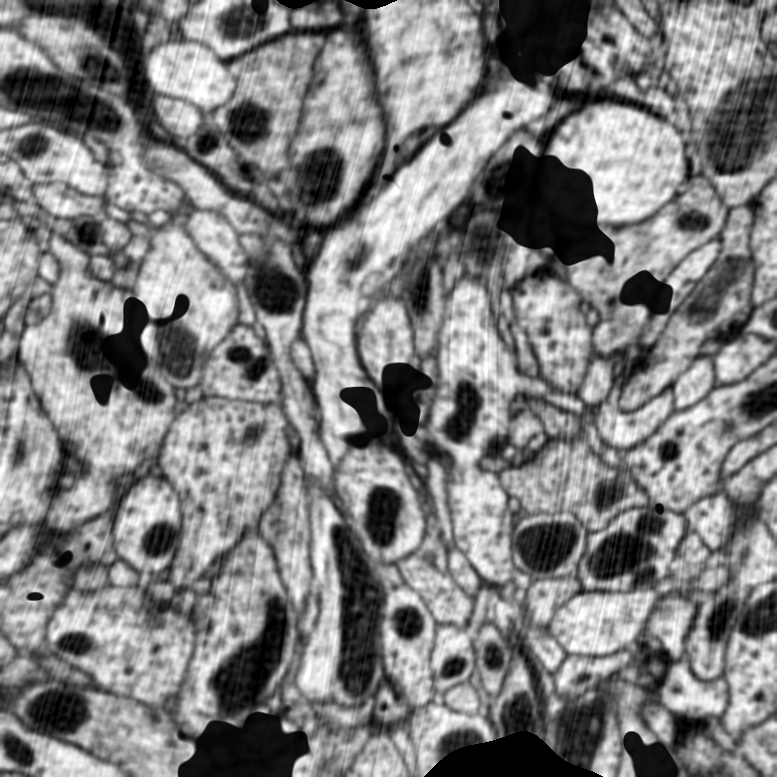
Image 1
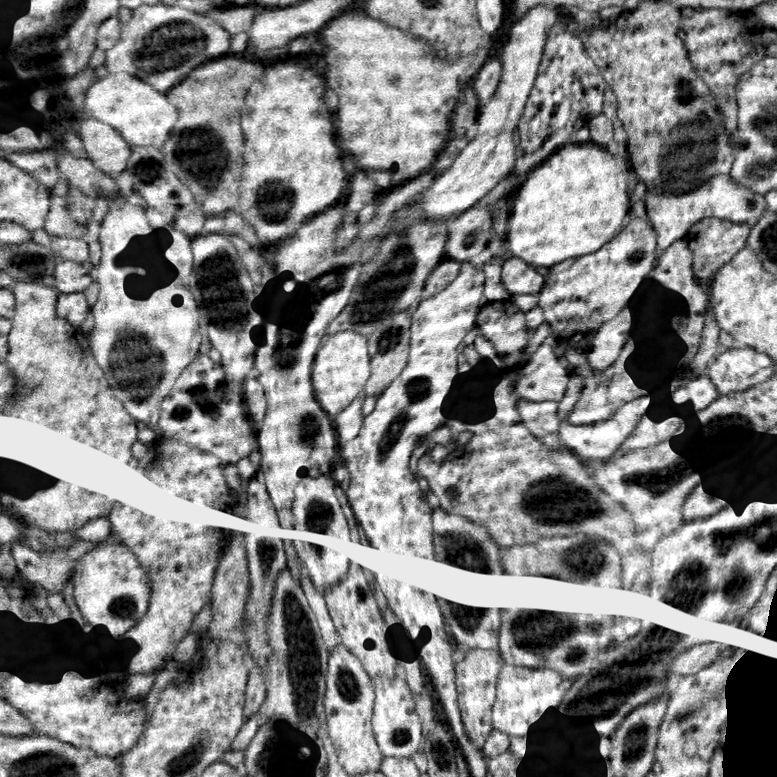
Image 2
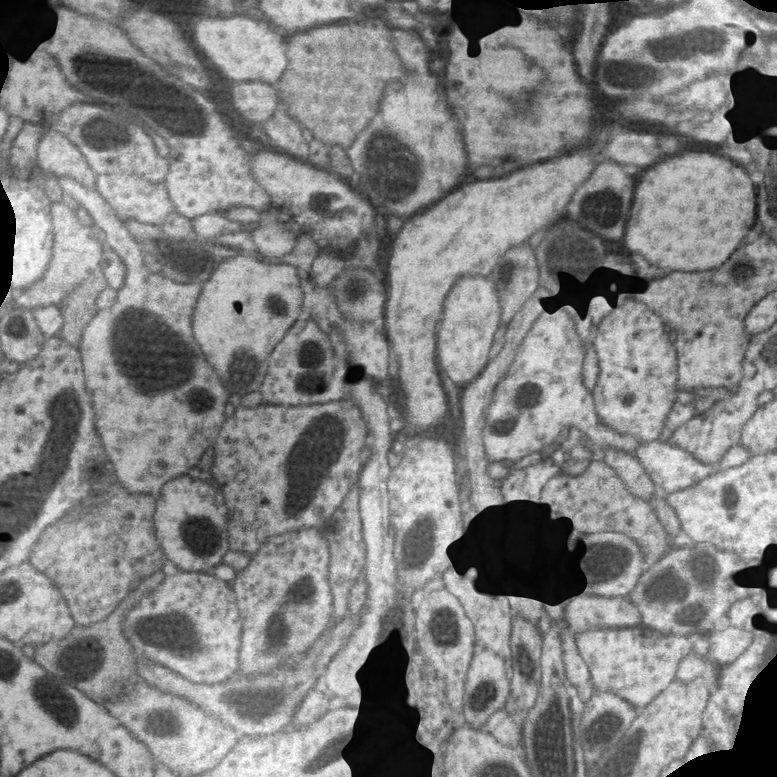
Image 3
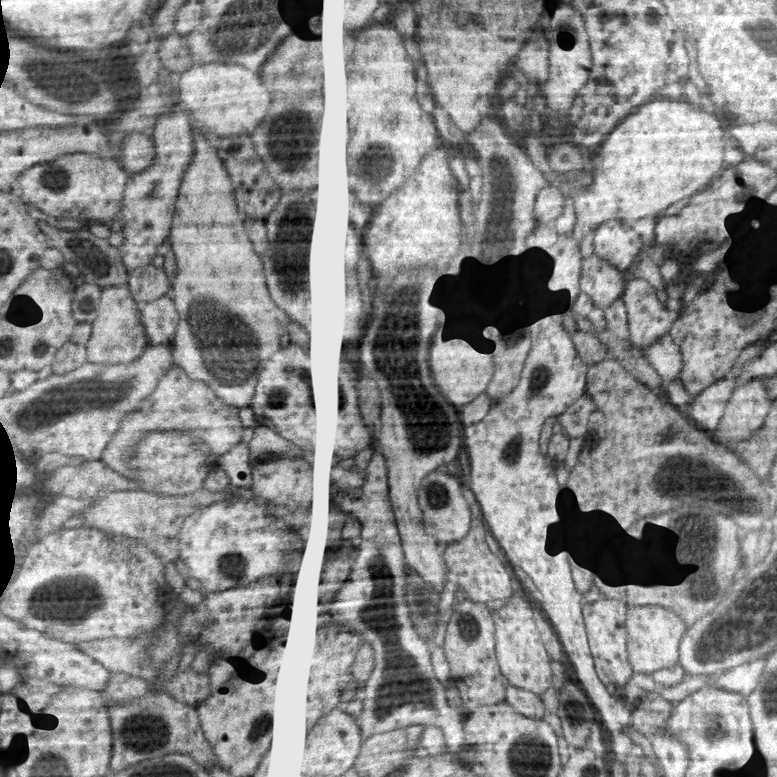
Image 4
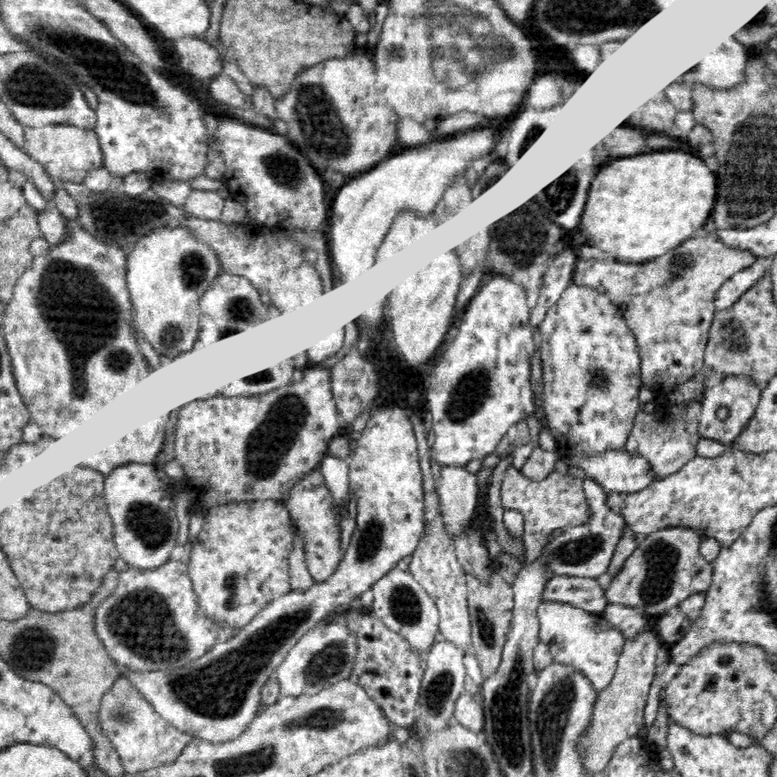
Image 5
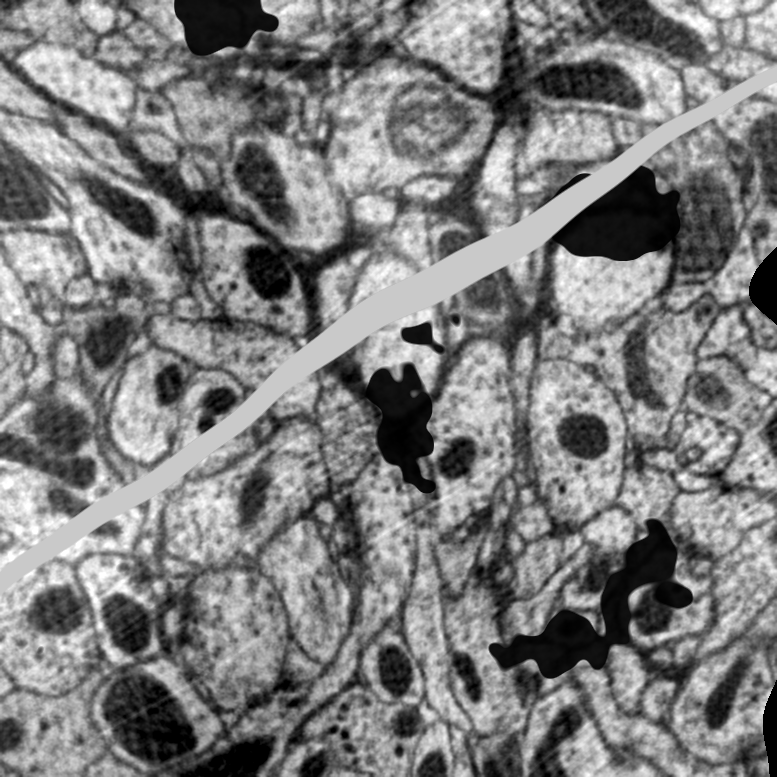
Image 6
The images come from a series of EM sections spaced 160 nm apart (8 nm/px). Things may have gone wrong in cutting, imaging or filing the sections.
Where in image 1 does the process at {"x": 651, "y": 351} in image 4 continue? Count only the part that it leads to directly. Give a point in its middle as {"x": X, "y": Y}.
{"x": 479, "y": 374}

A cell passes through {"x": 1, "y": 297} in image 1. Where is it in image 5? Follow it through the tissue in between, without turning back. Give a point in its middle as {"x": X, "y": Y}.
{"x": 7, "y": 200}

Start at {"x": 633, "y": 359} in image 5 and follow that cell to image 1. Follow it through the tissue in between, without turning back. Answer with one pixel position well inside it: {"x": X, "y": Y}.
{"x": 564, "y": 348}

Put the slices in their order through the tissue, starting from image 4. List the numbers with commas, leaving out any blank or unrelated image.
4, 2, 1, 3, 5, 6

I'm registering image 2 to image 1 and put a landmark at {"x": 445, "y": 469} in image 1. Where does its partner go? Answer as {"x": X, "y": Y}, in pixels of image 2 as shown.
{"x": 374, "y": 476}

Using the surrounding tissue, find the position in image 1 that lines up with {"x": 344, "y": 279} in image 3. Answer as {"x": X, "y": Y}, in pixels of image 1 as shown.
{"x": 275, "y": 292}

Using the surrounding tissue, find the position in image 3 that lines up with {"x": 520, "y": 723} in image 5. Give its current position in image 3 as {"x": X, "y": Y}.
{"x": 569, "y": 744}

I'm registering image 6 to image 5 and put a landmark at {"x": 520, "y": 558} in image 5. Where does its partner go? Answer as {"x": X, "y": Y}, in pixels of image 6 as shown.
{"x": 501, "y": 607}

